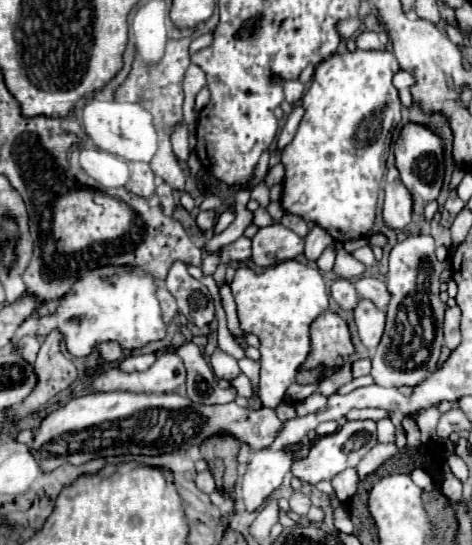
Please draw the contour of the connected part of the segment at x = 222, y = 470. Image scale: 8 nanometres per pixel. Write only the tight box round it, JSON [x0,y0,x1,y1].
[201,435,241,495]

